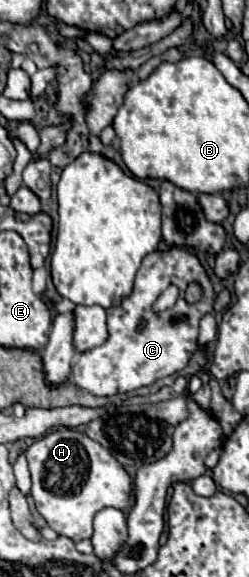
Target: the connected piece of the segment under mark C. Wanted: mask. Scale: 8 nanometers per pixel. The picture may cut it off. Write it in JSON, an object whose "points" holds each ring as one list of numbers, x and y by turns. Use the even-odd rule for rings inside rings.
{"points":[[174,246,148,254,136,272,132,294,120,306,108,310,108,340,102,346,74,356,70,382,94,396,114,396,140,386,150,386,152,382,182,370,188,364,190,354,194,354,198,348,198,326,202,316,212,312,212,306,214,286,196,254],[194,280,202,284,204,300,198,304,188,304,184,292],[170,284,176,284,180,290,178,302,164,312,154,312,152,304],[142,320,146,324,142,330,138,330]]}

